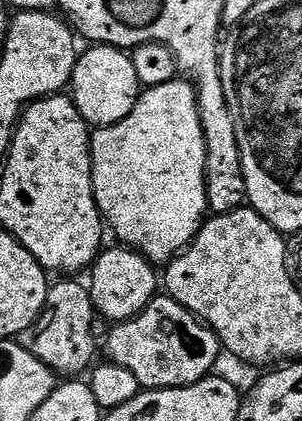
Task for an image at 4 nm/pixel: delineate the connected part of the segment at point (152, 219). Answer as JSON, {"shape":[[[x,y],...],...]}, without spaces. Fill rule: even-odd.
{"shape":[[[178,77],[167,81],[163,85],[155,85],[154,87],[144,88],[141,96],[137,98],[135,109],[131,109],[131,113],[127,113],[127,117],[123,117],[123,121],[119,121],[110,127],[99,127],[92,132],[91,142],[93,145],[93,192],[95,193],[95,201],[97,207],[101,211],[101,218],[109,227],[118,235],[120,242],[124,246],[138,251],[144,255],[150,263],[154,265],[168,265],[192,243],[201,231],[201,225],[207,218],[209,211],[209,202],[207,201],[207,185],[205,184],[205,134],[203,133],[203,125],[201,124],[201,114],[197,108],[197,88],[188,78]]]}

